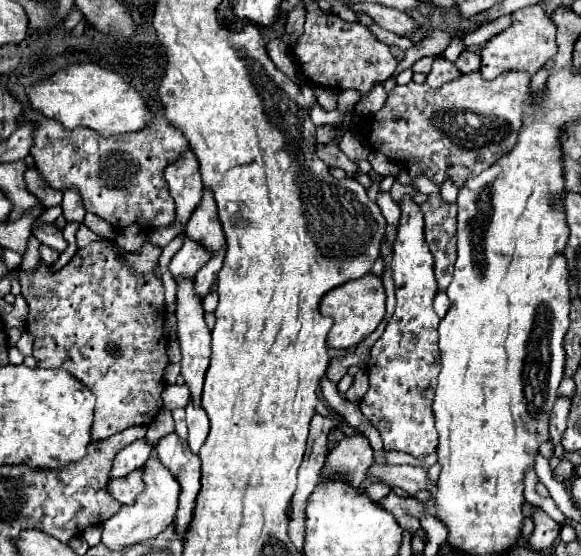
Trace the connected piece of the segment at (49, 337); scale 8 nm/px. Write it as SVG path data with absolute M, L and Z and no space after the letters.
M92 242L88 244L86 248L80 248L74 258L62 268L58 270L56 274L52 274L48 270L48 266L44 266L44 262L38 264L38 268L30 274L30 272L22 272L20 268L16 270L18 272L18 280L22 284L22 296L26 298L28 302L28 318L26 318L26 324L28 324L28 332L34 336L34 358L38 360L38 366L42 364L60 364L64 370L68 370L74 378L78 378L94 396L96 396L96 412L94 412L94 424L92 424L92 440L104 440L104 438L110 438L112 434L118 434L130 426L148 426L156 416L158 412L162 410L162 390L164 390L164 368L168 366L168 356L166 356L166 338L164 338L164 332L162 332L162 324L164 324L164 288L162 288L162 280L156 278L152 274L152 268L156 266L158 262L158 256L162 252L162 248L150 244L150 242L144 242L144 246L140 248L140 252L136 254L130 254L130 252L124 252L124 258L130 262L132 270L124 268L124 264L120 262L120 256L118 256L118 250L120 248L110 248L102 242Z

